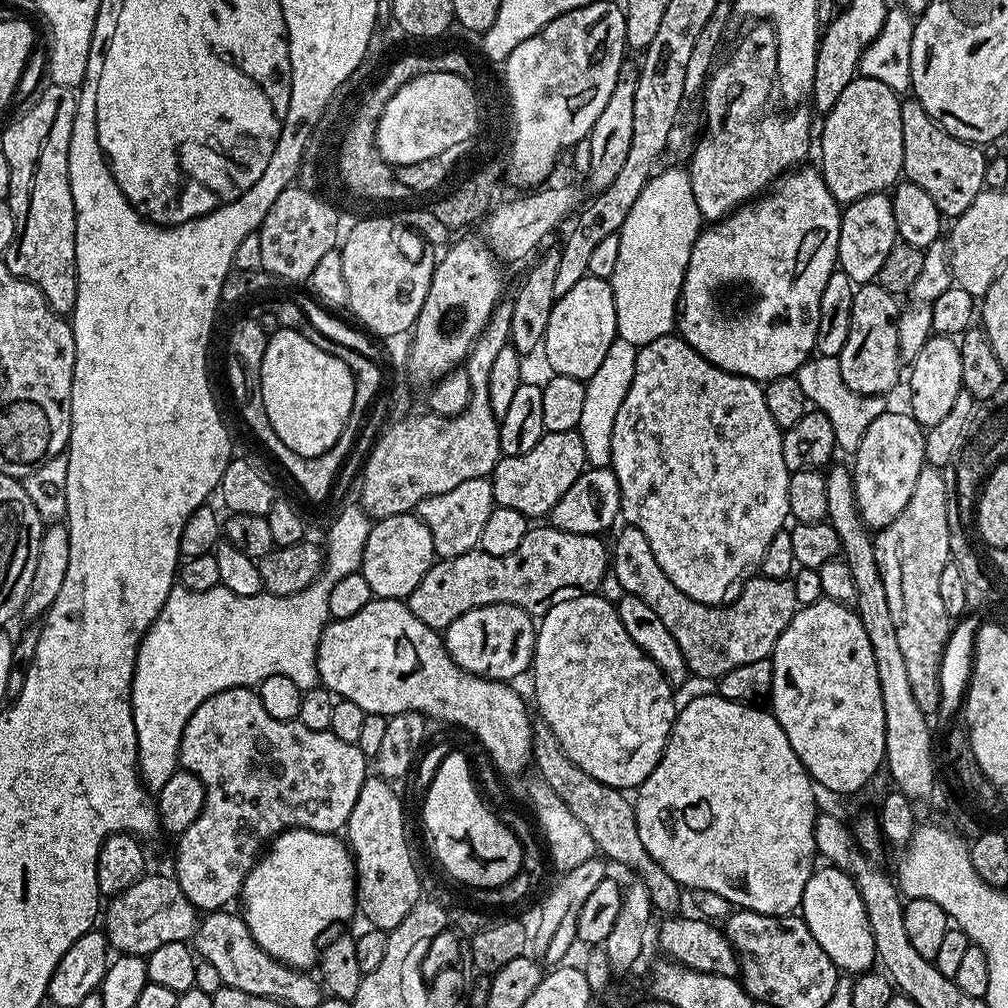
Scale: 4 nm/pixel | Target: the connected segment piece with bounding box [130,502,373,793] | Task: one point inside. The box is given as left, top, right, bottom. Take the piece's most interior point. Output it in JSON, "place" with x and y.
{"place":[204,642]}

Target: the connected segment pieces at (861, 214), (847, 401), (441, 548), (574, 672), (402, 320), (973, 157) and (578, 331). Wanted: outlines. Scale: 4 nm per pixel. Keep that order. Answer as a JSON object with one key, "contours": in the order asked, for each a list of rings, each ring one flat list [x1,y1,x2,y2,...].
{"contours":[[[875,192,866,198,858,198,843,209,840,218,840,241,838,242,838,268,849,276,856,286,871,284,876,279,886,254,898,242,894,206,891,195]],[[818,354,809,357,806,363,795,373,795,378,799,382,802,392,806,394,809,403,817,411,826,414,830,420,832,427,834,427,837,447,842,452,846,451,848,454,854,454,870,423,888,410,885,395,858,395,846,386,846,382,842,379,839,359,835,356,821,356]],[[474,478,446,490,446,494,434,494,416,505,414,512,430,530,434,538,434,550,442,560,453,560,462,554,473,551,482,538,482,530,490,518,496,499,492,493,492,482,488,478]],[[593,594,579,596,570,602,558,602,558,606,554,606,549,612,539,617,536,629,536,649,532,655,530,677,532,676,533,682,536,683,536,704,540,707,539,719,545,720,550,726,550,730,554,730,554,738,560,744,560,749,570,758,570,762,574,762,582,770,586,770,586,774,590,774,590,778,598,778,598,782,602,782,606,786,621,790,629,790,628,788,636,790,639,789,641,782,652,773,654,766,658,766,658,762,662,758,668,736,672,732,672,723,676,721,678,703,676,704,675,698,672,697,673,684,662,674,662,670,658,670,656,663,636,645,634,638,630,638,630,634,626,634,626,626,622,626,613,601,611,599,603,600,602,597,603,595]],[[372,216,369,220,360,220,343,237,342,247,339,249,342,258,342,270,346,273,346,290,348,291,347,307,365,324,373,337,400,336,415,325,418,314,426,302,426,294,430,290,434,260,424,256,421,260,411,260,400,249,398,241,392,237,392,224,380,216]],[[915,98,901,99,900,113,904,135,903,175,911,183,922,186,922,190,926,190,930,198,934,198,934,206,938,206,941,217,961,216,970,206,970,202,974,202,974,198,978,198,978,194,985,191,985,149,970,144,967,140,959,140,958,137,944,131,930,118,930,114,926,114,924,107]],[[586,275,578,286,566,294,557,296,556,305,550,310,550,322,542,345,542,353,548,359,551,371,558,376,569,376,587,381,602,366,606,350,617,339,616,307,612,285,597,276]]]}

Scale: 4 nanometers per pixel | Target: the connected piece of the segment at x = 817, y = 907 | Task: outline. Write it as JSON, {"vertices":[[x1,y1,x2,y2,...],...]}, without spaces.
{"vertices":[[817,867,806,882,806,890,800,899,799,915,803,916,810,934,814,934,814,942,826,950,830,962,834,962,841,973,867,972,877,963,878,957,866,906,850,876,840,868,823,867]]}

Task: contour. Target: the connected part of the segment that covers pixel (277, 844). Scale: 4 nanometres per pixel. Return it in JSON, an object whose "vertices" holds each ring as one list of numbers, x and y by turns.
{"vertices":[[290,828,275,837,257,860,244,879,239,899,244,900,242,915,250,934,266,954,293,970,311,969,308,967,318,960,316,939,327,928,357,915,356,866,351,851,339,835]]}

